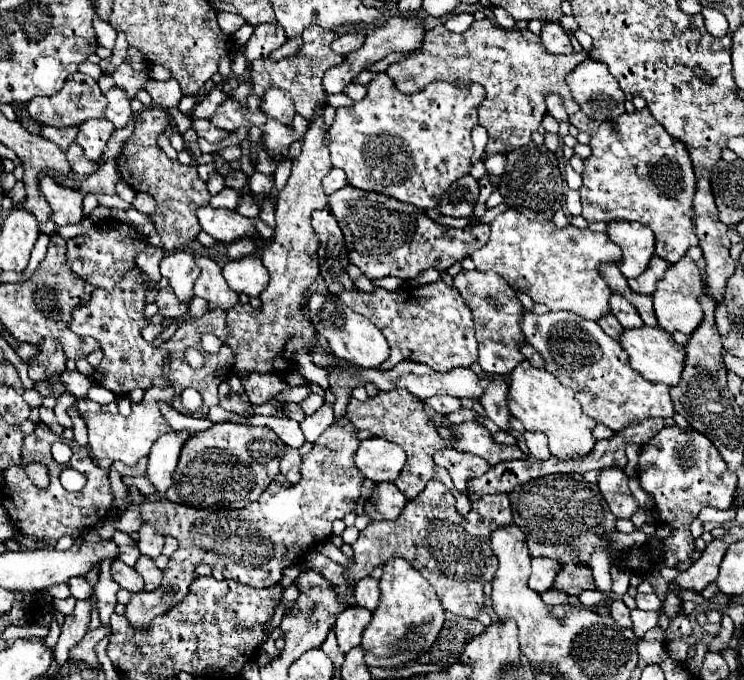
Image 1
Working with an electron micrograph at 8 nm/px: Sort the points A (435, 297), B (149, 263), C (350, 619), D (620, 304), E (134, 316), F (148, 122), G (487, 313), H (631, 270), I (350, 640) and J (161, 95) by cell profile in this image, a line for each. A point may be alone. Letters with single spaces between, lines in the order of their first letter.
A
B
C I
D
E
F
G
H
J

